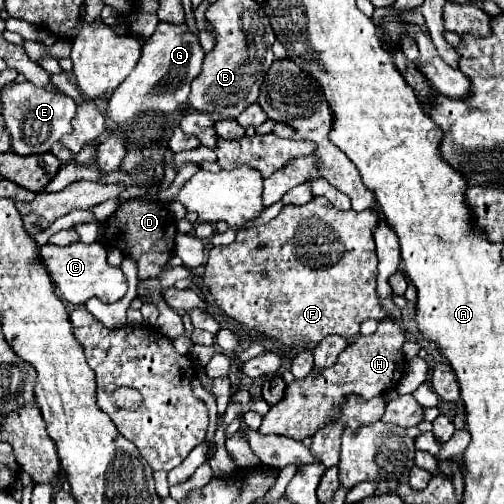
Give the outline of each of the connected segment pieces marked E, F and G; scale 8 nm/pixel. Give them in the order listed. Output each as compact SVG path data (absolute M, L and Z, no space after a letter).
M29 81L3 85L1 103L3 103L3 119L7 131L11 133L13 151L19 155L47 153L53 143L57 143L65 133L71 133L71 119L77 113L77 103L69 95L61 91L39 89Z
M315 197L311 203L305 205L285 205L283 211L269 223L259 225L259 227L249 227L249 229L241 229L237 231L237 237L231 245L227 247L213 247L209 251L209 259L205 265L205 273L203 273L203 283L207 285L209 293L213 295L217 307L221 311L225 311L231 319L235 319L237 323L243 323L249 329L255 329L267 337L273 337L281 343L285 343L287 347L297 347L303 343L313 343L317 345L323 337L327 335L343 335L345 339L353 337L359 333L359 327L365 319L385 319L389 317L389 313L381 307L381 299L377 295L377 253L375 253L375 241L373 241L373 225L377 223L377 213L375 211L361 211L355 213L351 211L339 211L335 209L325 197Z
M161 21L155 33L143 45L141 59L137 61L135 69L127 75L127 79L115 89L109 101L109 119L113 125L121 125L137 117L141 111L161 109L161 111L175 111L181 103L187 101L189 85L199 75L199 67L203 63L205 51L199 43L197 35L191 35L191 29L181 23L165 23Z

